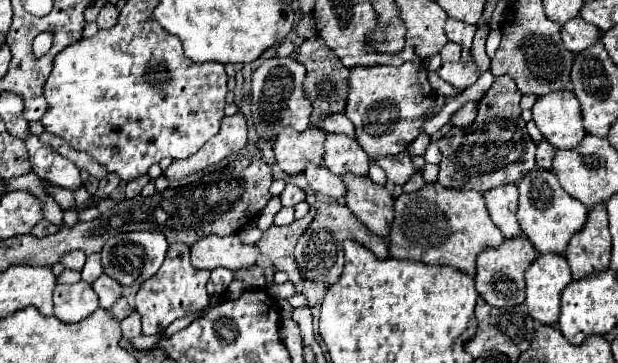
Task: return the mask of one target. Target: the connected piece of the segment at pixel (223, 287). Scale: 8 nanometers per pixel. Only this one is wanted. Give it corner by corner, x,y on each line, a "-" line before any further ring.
217,268
211,272
211,280
215,284
215,294
223,294
223,292
227,292
227,286
233,280
233,272
225,270
225,268

